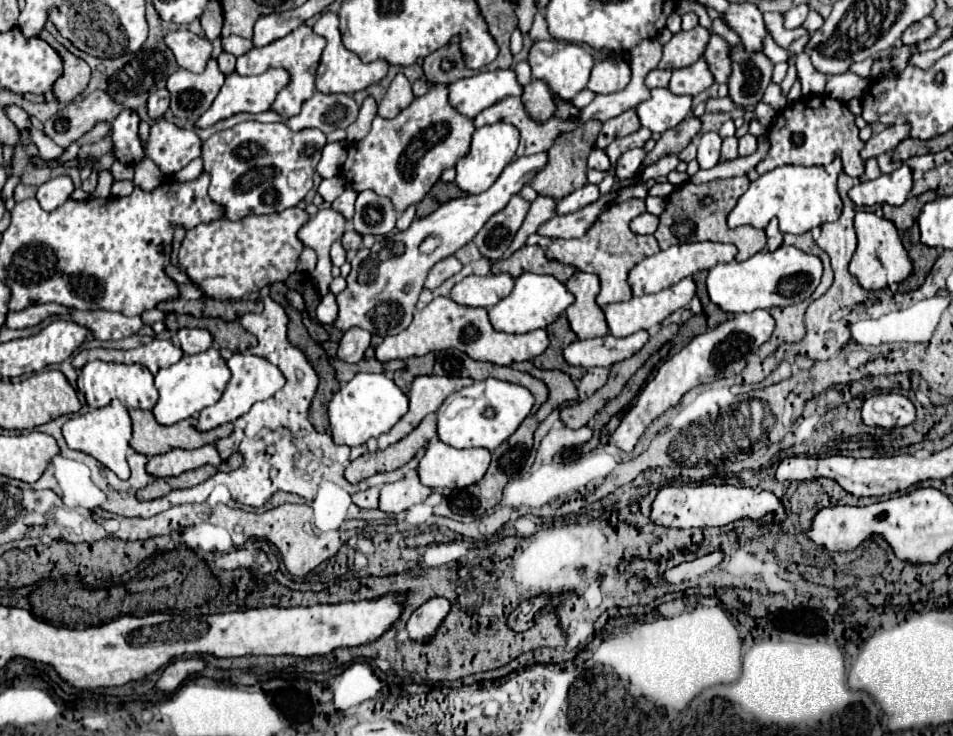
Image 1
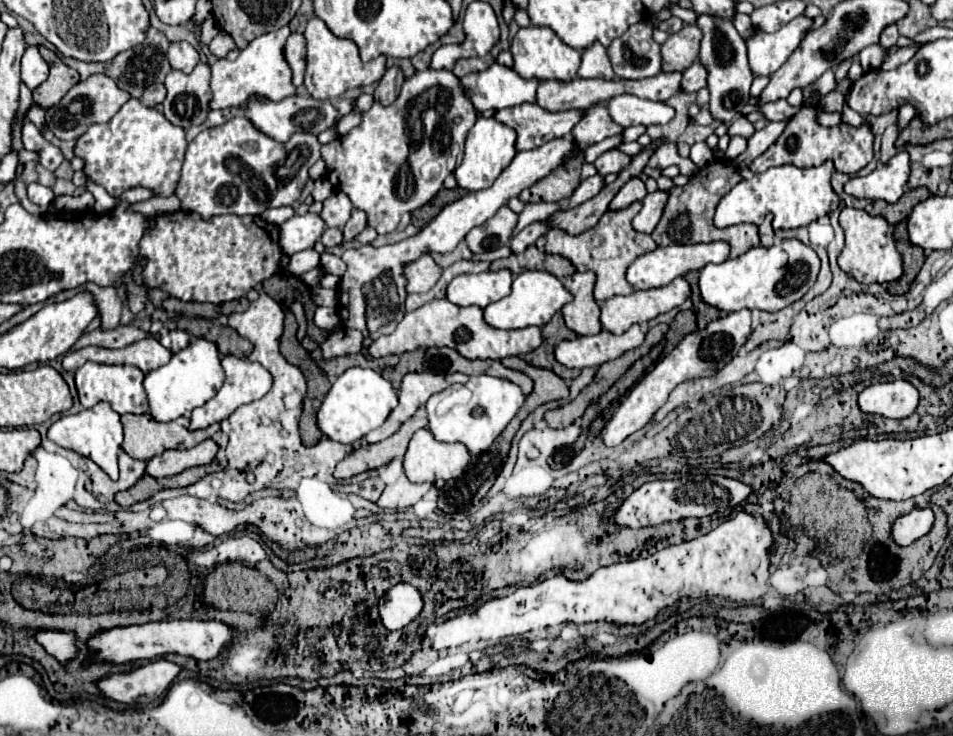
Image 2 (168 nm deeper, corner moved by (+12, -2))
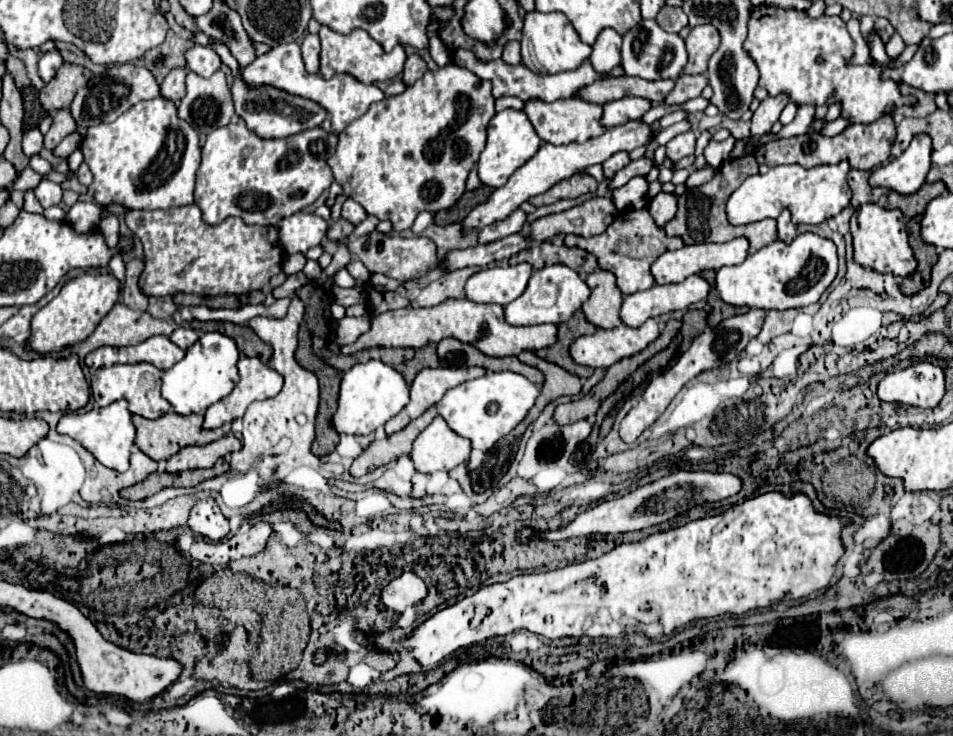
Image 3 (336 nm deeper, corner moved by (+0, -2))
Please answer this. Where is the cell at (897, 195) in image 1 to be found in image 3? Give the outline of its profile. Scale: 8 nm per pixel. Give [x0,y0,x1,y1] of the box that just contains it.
[869,135,931,195]

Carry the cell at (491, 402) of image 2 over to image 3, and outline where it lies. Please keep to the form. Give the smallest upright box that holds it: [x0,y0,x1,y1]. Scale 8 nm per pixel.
[437,371,539,451]

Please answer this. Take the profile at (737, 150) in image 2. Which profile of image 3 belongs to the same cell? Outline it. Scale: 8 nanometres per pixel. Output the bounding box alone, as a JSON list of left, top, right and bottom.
[745,93,789,153]

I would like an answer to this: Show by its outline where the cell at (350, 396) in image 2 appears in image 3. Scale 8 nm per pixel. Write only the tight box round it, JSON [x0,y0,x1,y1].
[333,359,409,435]

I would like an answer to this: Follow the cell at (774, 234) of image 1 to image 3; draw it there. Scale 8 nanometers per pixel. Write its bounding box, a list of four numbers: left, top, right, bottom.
[777,211,797,243]

